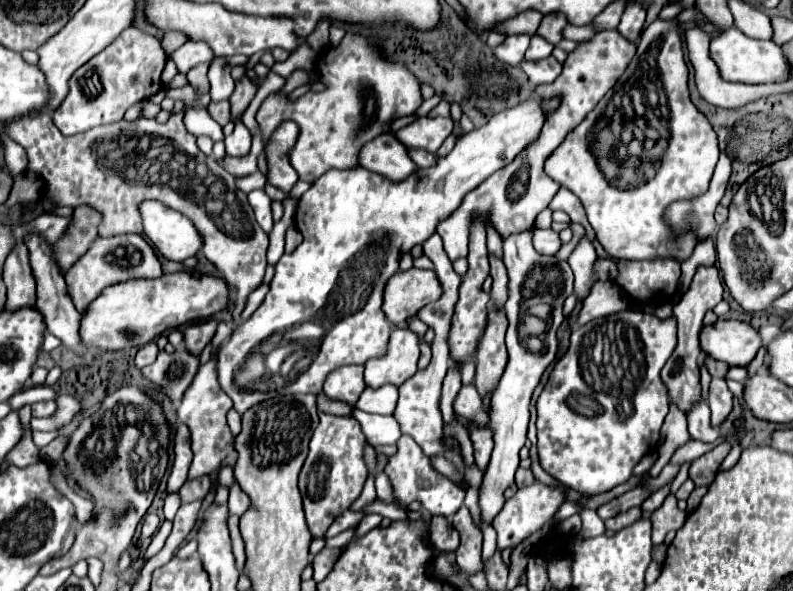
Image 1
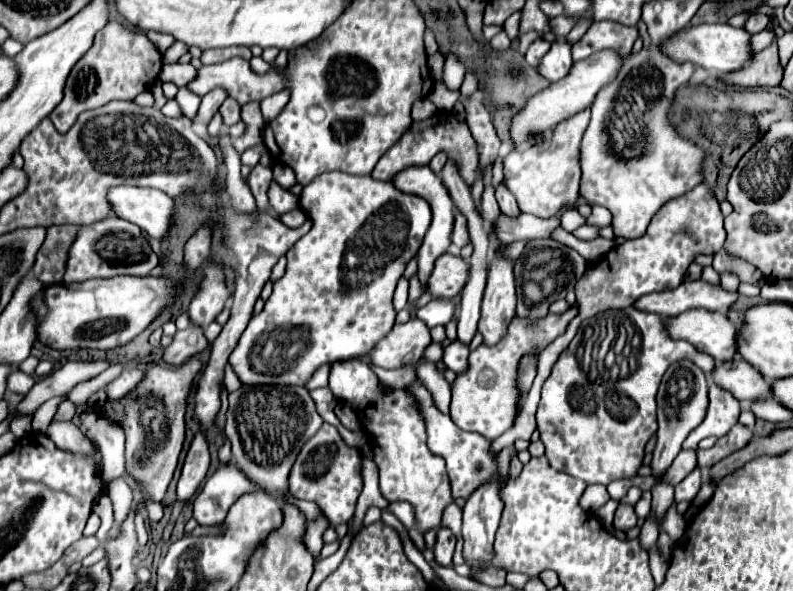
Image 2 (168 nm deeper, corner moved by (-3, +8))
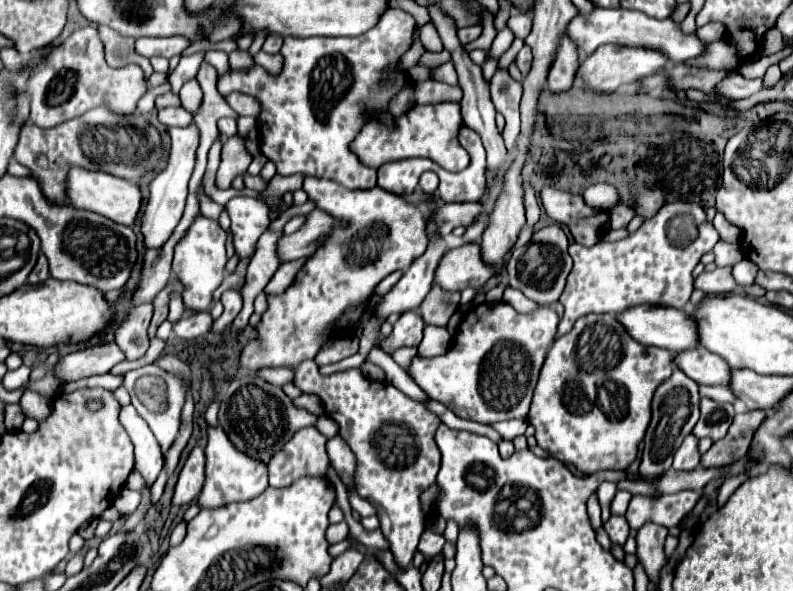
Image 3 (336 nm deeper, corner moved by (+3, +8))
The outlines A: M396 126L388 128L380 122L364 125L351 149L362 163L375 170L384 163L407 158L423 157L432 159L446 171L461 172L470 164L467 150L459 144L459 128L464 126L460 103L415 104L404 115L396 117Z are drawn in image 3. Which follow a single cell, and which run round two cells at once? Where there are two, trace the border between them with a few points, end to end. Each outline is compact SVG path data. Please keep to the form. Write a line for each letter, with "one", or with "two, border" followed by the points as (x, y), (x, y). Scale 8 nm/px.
A: one

